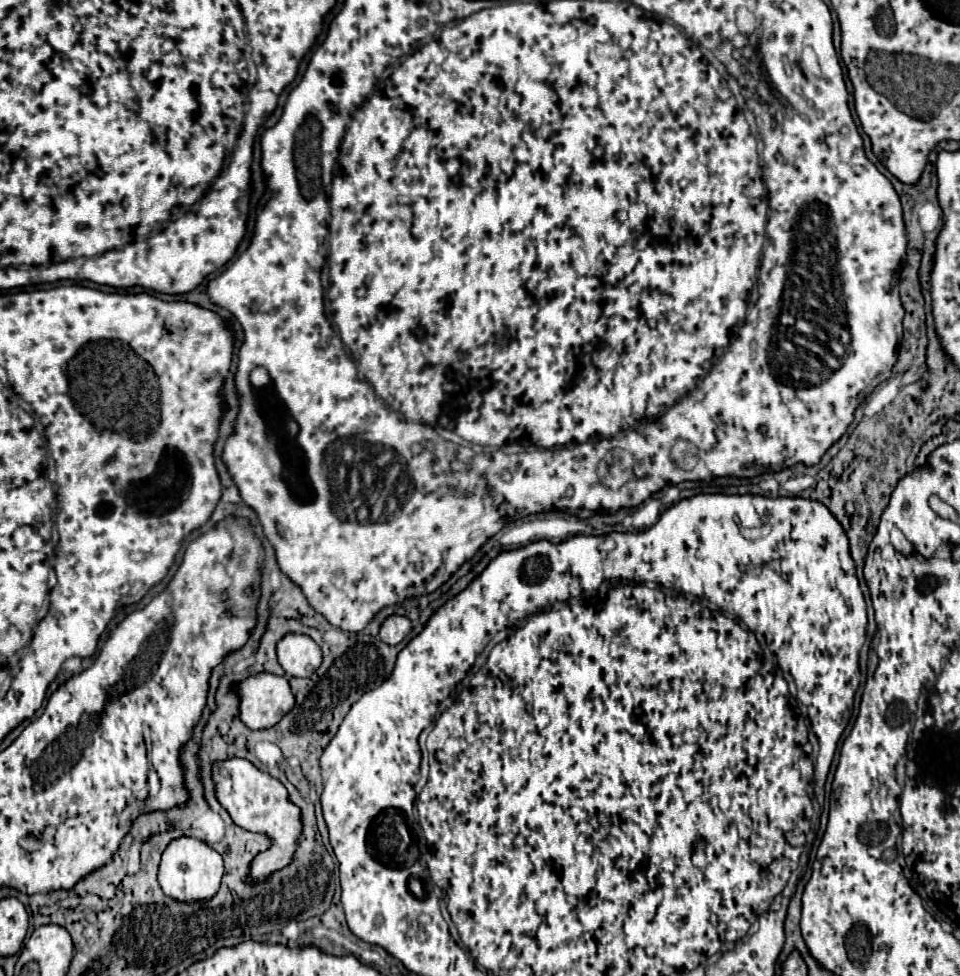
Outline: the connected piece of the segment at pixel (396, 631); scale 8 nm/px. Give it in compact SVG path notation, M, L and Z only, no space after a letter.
M391 614L383 620L379 628L379 638L385 640L385 644L399 644L411 630L411 622L405 616Z

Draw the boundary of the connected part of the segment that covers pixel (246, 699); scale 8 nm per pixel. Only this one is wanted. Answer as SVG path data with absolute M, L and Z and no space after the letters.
M271 672L251 674L233 686L239 698L239 718L251 730L275 726L293 708L293 692L285 676Z

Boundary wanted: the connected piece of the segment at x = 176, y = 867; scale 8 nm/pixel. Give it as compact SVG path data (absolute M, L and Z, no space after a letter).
M179 836L171 840L161 856L159 864L159 884L163 892L177 900L205 900L215 896L219 890L219 882L223 876L223 860L217 850L213 850L209 844L205 844L199 838L191 836Z

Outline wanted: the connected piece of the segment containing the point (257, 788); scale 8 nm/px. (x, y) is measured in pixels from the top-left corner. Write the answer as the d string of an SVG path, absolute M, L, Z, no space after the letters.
M229 758L213 762L211 778L215 784L215 796L219 804L229 812L231 820L249 832L269 834L269 838L273 840L269 856L257 856L251 864L249 878L253 882L263 882L271 872L281 870L291 862L291 856L297 848L297 838L301 834L301 812L289 802L285 786L267 772L255 768L249 760Z

